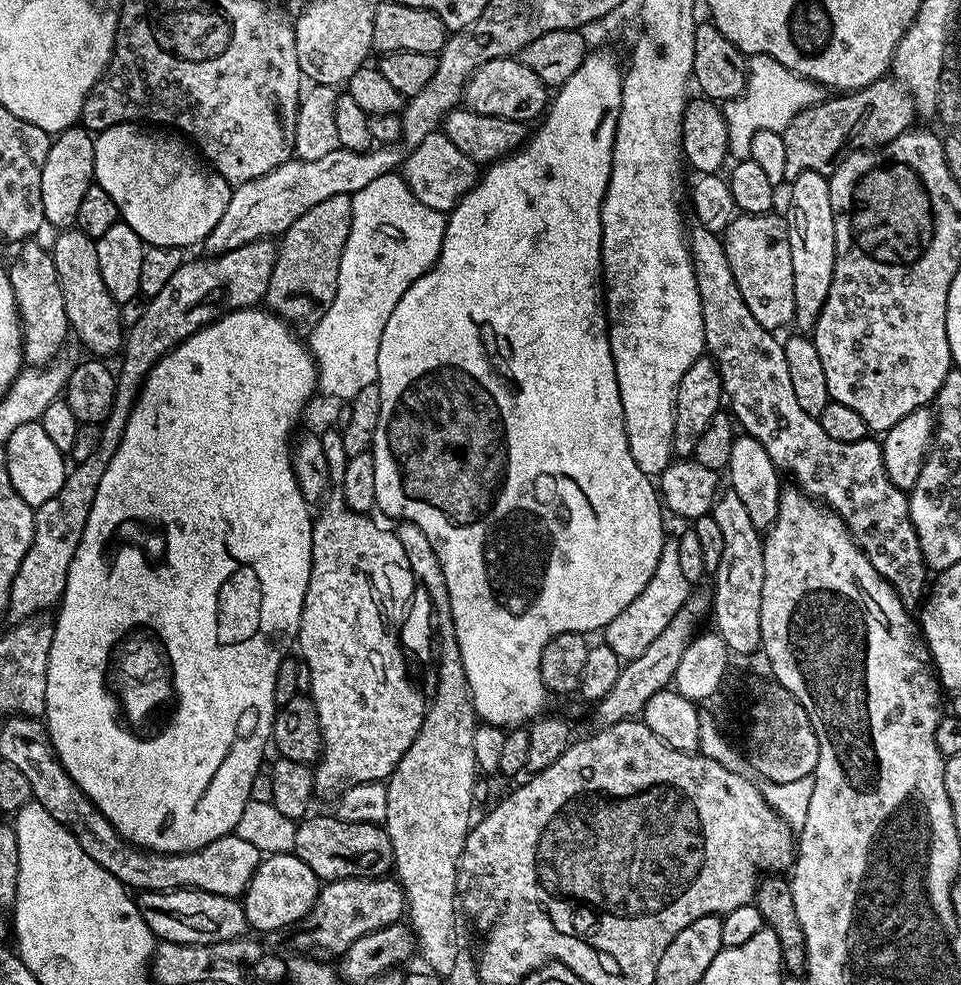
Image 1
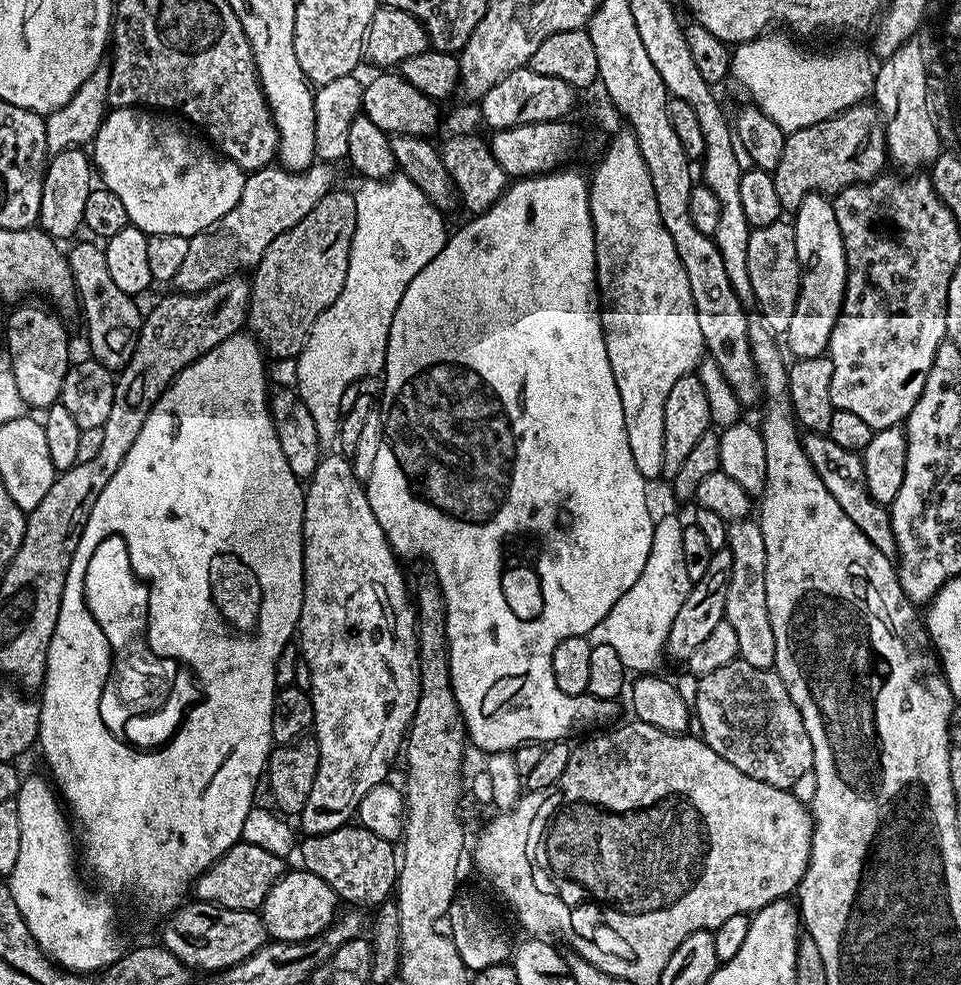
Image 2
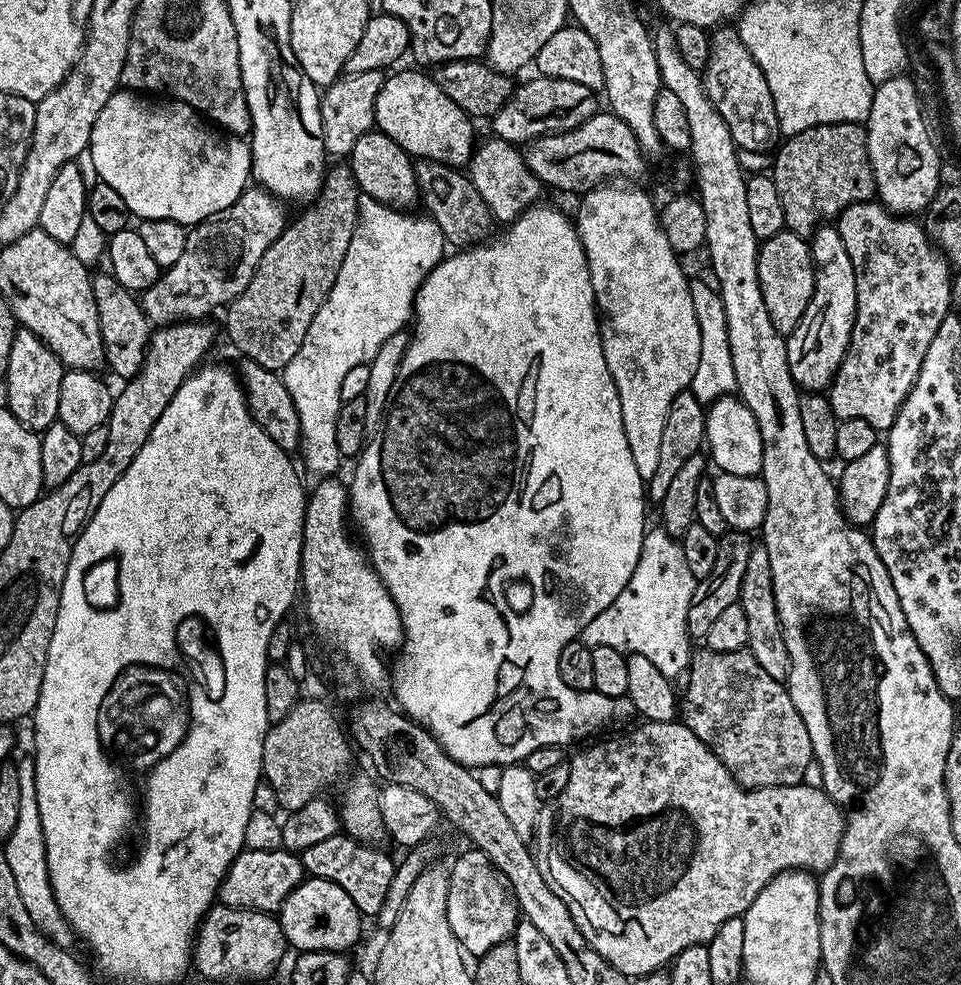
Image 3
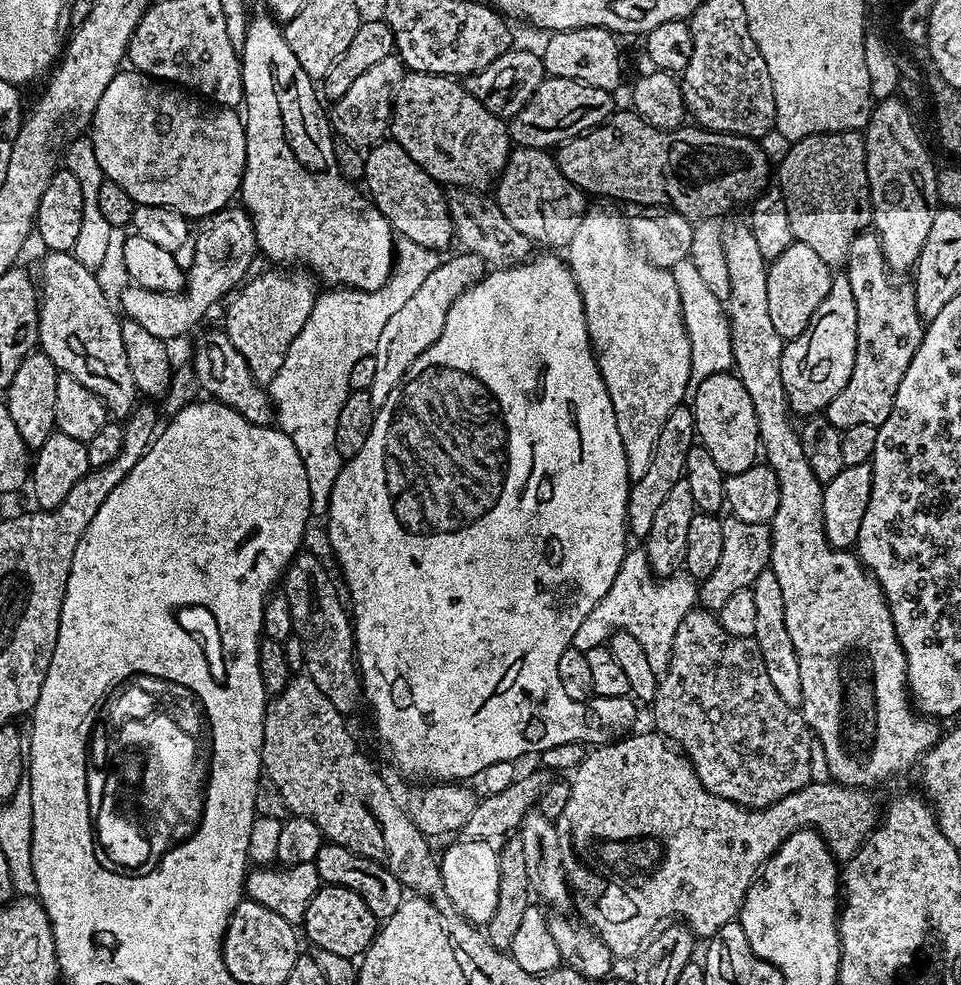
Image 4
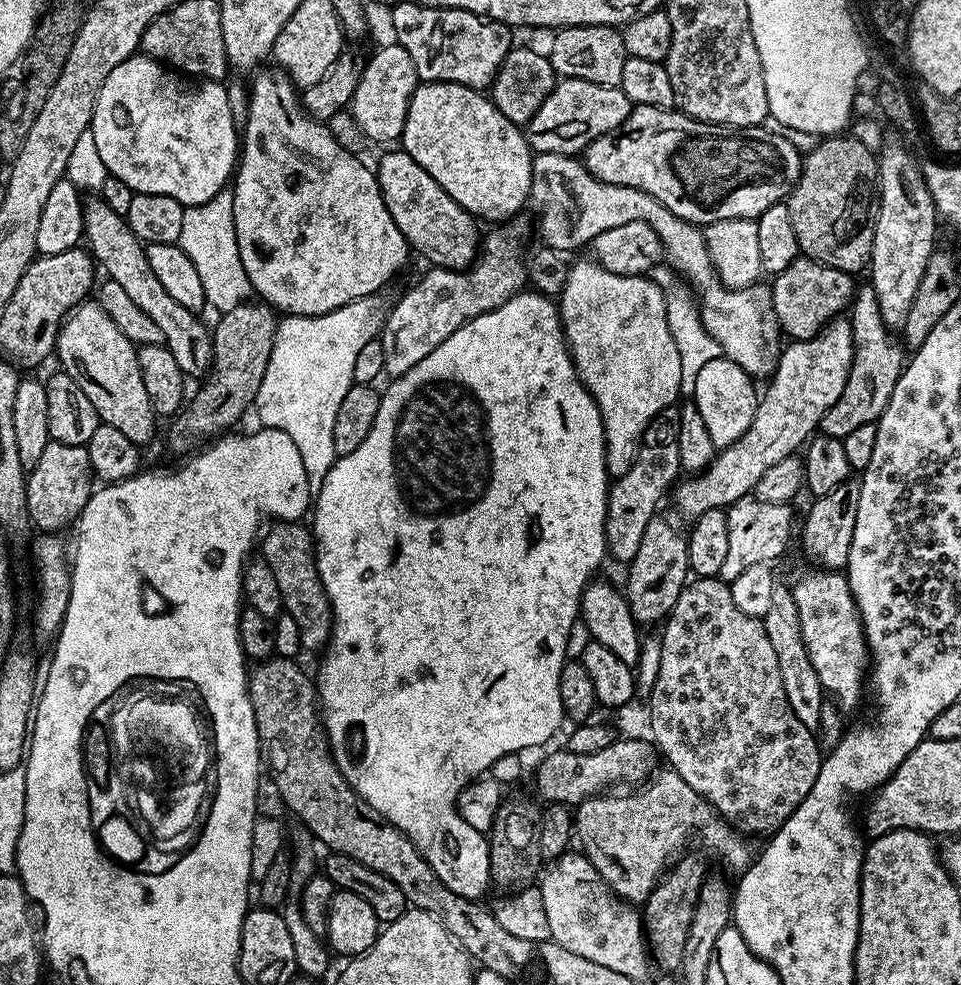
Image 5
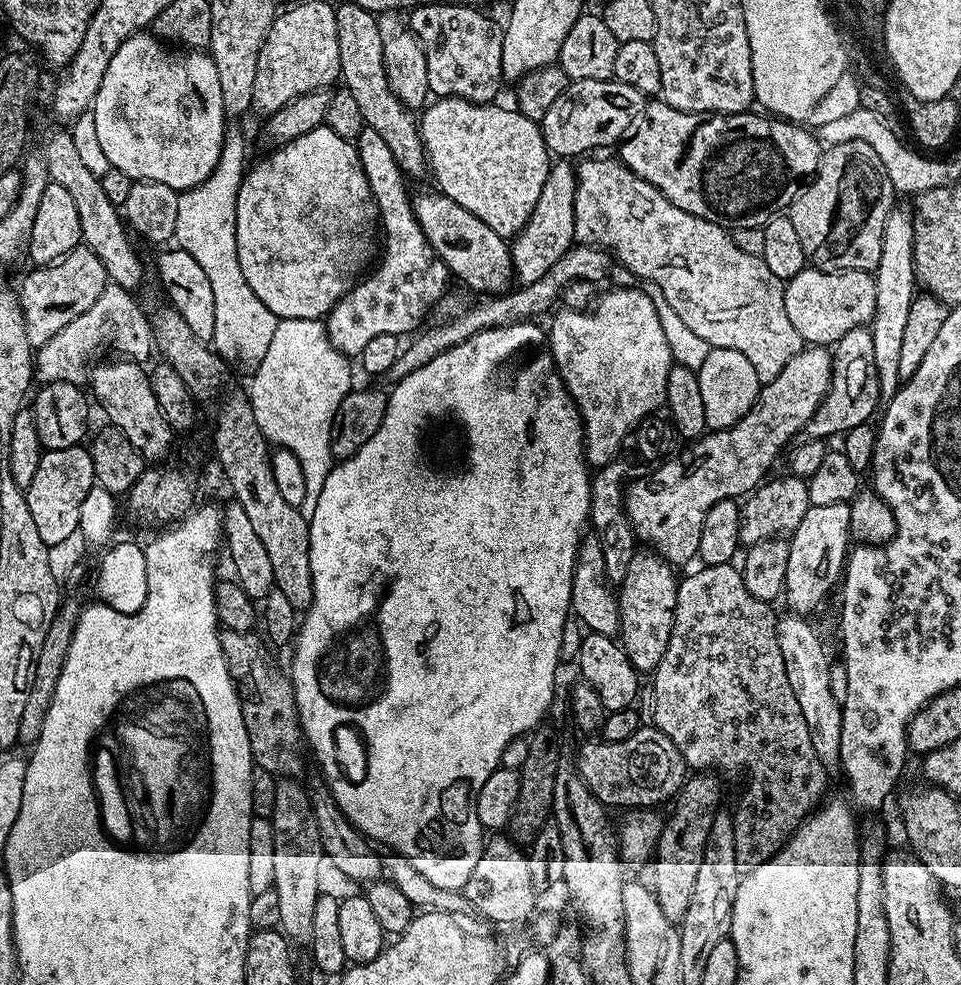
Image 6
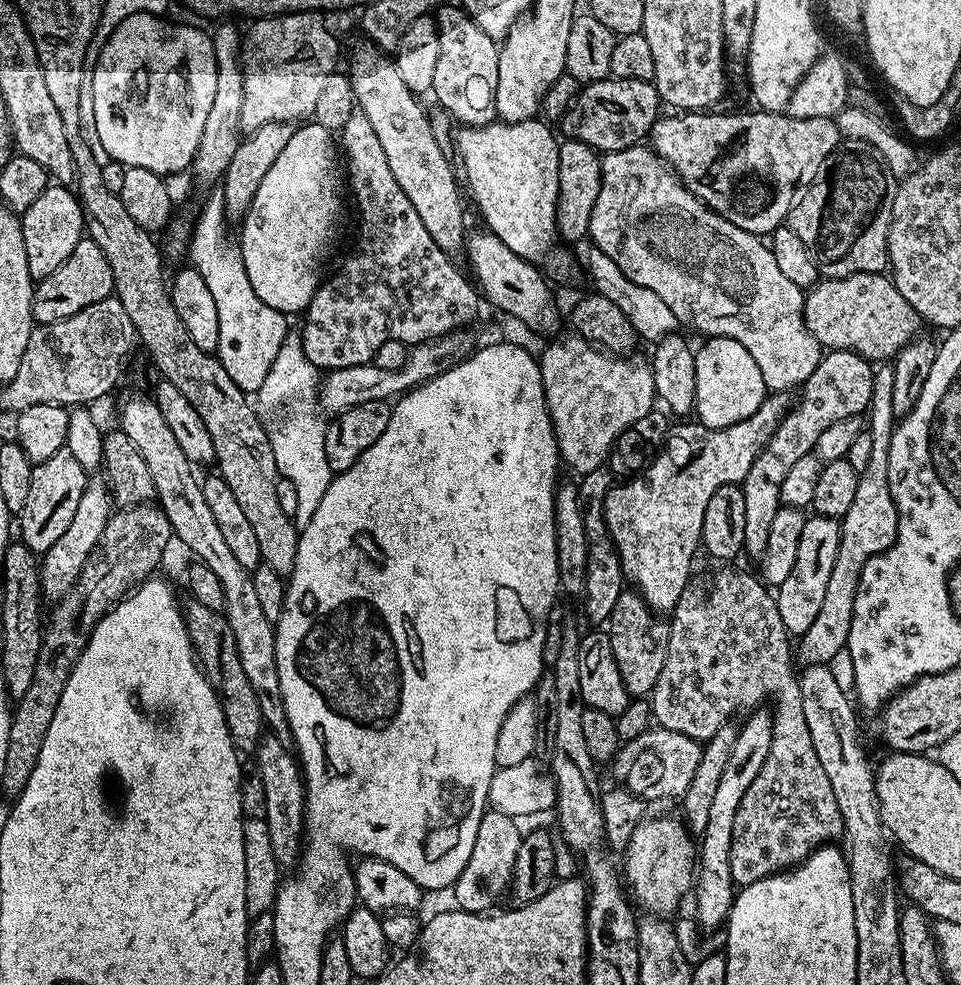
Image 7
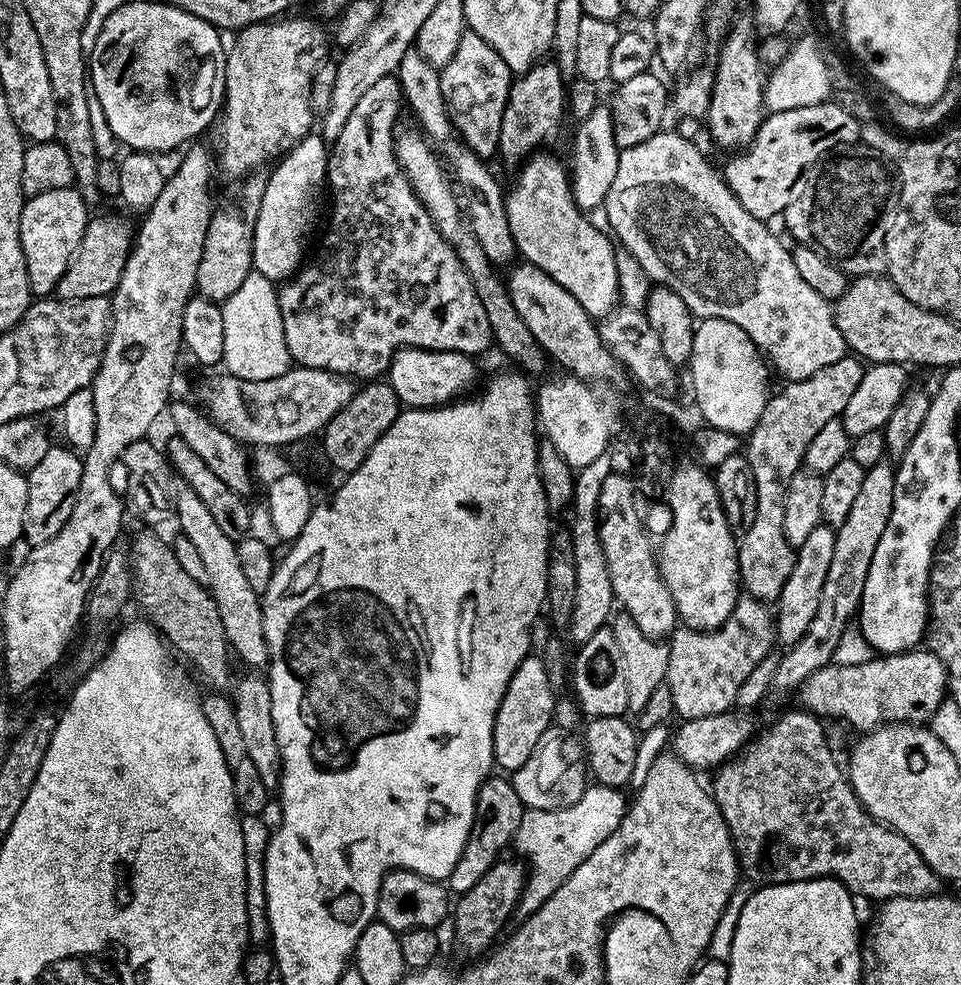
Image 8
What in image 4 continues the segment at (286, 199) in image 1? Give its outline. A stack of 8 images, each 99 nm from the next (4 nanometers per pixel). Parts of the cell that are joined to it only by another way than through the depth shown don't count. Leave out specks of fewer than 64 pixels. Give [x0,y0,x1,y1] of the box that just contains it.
[120,207,258,342]

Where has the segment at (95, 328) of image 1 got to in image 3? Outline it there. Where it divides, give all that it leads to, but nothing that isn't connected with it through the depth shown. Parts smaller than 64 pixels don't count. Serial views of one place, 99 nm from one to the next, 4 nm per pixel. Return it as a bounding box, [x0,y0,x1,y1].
[92,272,152,382]

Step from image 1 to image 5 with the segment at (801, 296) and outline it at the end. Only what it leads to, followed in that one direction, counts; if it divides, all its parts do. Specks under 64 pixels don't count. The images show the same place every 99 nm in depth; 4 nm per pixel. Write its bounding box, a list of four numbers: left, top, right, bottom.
[674,318,854,518]

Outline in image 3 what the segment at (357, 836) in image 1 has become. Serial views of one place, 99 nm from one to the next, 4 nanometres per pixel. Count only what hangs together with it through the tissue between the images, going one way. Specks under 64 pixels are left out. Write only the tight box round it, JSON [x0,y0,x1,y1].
[299,834,396,918]

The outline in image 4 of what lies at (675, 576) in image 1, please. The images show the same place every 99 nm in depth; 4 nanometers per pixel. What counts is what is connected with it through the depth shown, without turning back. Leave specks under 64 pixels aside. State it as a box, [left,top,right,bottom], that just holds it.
[571,547,699,678]

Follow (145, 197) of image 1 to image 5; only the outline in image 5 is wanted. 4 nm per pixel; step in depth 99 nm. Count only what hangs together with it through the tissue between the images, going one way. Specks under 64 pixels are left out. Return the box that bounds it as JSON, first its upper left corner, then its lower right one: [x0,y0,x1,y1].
[91,54,238,206]

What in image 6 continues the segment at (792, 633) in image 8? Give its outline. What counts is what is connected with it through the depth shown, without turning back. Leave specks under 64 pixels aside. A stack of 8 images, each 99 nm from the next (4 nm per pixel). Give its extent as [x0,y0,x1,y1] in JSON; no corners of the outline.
[783,503,851,614]

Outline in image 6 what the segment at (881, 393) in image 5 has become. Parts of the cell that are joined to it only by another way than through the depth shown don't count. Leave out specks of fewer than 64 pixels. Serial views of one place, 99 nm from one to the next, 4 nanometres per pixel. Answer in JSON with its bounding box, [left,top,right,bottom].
[806,327,881,438]

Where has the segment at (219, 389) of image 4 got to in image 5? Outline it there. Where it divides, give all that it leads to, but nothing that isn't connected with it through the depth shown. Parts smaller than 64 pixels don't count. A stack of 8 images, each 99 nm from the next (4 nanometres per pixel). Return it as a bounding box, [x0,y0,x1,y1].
[83,198,212,378]

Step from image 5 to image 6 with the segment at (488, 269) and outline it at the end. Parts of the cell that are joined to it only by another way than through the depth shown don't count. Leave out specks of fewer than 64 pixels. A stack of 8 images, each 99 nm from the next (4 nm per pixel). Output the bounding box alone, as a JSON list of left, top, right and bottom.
[511,158,576,285]

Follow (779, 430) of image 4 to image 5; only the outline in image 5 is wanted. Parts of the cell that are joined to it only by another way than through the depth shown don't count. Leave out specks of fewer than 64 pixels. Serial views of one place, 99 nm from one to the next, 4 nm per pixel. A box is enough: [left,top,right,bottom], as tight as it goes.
[792,570,870,709]

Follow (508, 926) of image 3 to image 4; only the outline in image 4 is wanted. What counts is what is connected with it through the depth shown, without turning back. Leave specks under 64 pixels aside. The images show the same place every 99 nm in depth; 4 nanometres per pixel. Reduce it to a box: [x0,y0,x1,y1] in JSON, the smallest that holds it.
[439,839,500,926]

